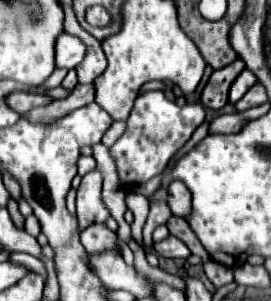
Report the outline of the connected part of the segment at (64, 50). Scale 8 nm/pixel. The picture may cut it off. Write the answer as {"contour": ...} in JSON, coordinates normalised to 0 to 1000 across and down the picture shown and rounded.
{"contour":[[[244,110],[214,116],[199,169],[207,169],[207,223],[236,223],[236,229],[273,229],[317,183],[317,156],[273,116],[244,116]]]}

